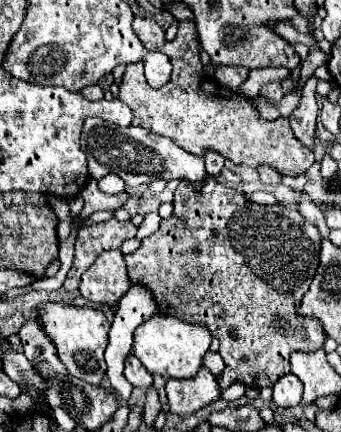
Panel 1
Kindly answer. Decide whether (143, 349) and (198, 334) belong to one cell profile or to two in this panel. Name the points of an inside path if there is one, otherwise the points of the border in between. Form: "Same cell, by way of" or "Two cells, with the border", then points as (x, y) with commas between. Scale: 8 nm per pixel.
Same cell, by way of (148, 344), (174, 343)

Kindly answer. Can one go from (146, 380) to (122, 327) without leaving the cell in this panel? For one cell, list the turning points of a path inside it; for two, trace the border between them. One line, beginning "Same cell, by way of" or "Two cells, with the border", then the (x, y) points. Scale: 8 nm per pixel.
Two cells, with the border (131, 352), (127, 356), (127, 359), (125, 360), (125, 369), (123, 374), (124, 377), (133, 385), (133, 387)

